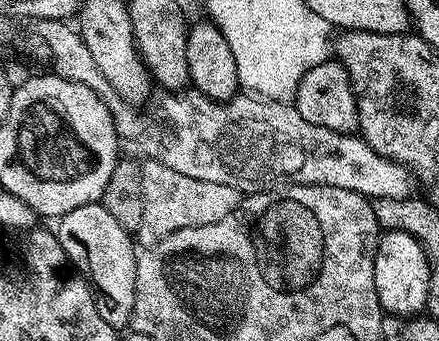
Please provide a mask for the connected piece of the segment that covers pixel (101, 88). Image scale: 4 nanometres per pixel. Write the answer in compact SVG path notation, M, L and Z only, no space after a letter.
M55 19L29 21L21 41L35 60L42 61L49 68L46 70L51 71L52 76L83 83L104 97L105 105L113 116L118 138L124 144L126 141L138 153L134 153L138 158L157 160L193 179L223 183L224 186L237 189L241 195L262 193L265 189L280 189L283 185L326 185L362 193L370 199L414 196L415 178L409 168L379 156L360 135L327 131L327 127L315 127L315 123L307 123L307 119L299 115L293 103L266 101L256 95L238 95L230 101L212 101L210 97L203 97L196 91L181 91L176 95L165 95L158 103L157 113L161 116L161 122L156 121L151 114L140 113L142 110L138 106L130 105L118 93L110 90L107 79L103 79L103 71L99 71L95 59L91 59L91 51L87 51L87 43L83 43L80 32L74 26L72 29L69 24L68 20Z

